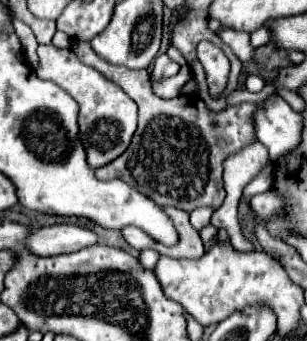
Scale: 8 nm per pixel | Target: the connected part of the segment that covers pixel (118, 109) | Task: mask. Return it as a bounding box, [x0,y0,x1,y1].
[36,45,136,169]

